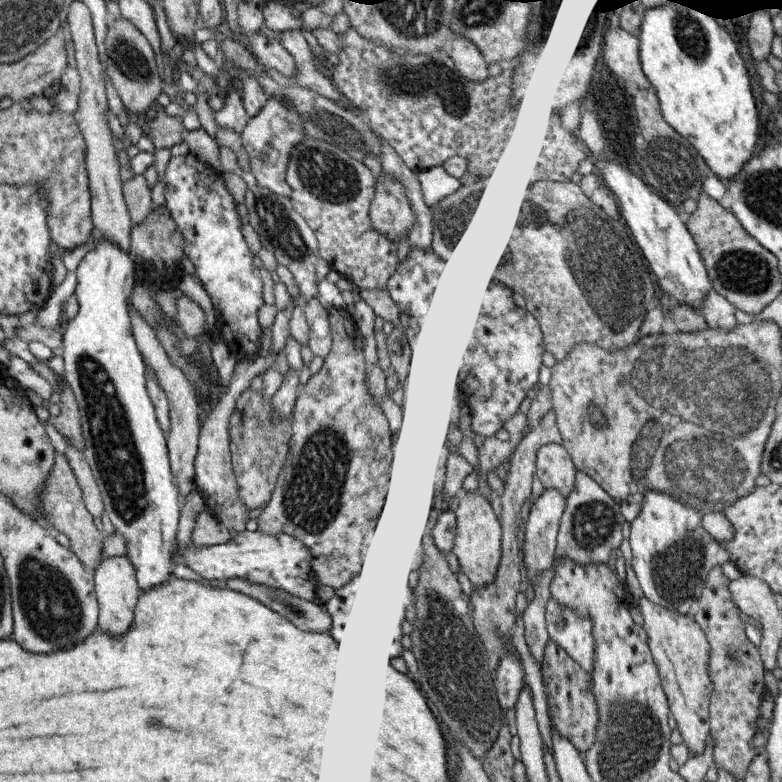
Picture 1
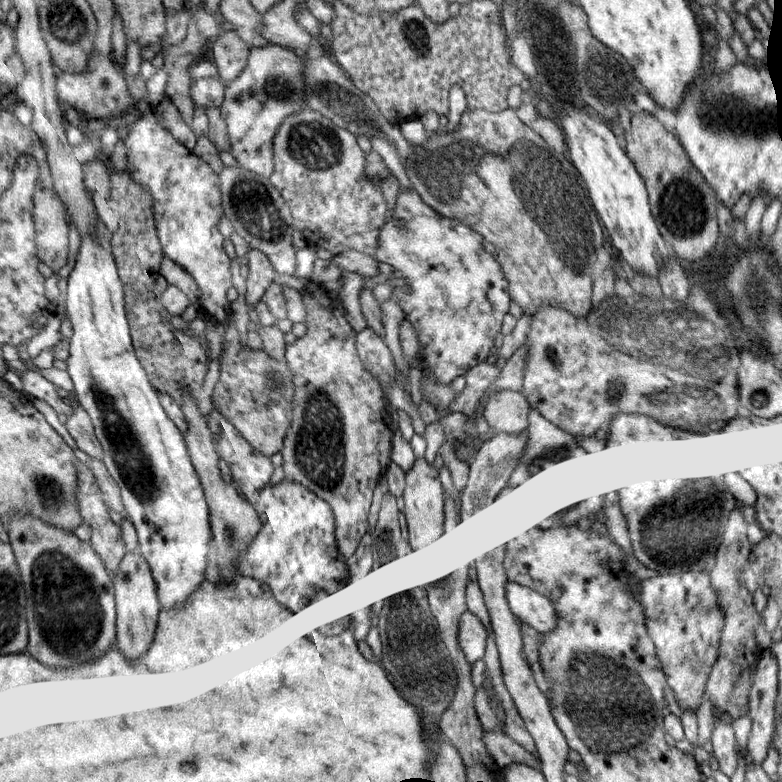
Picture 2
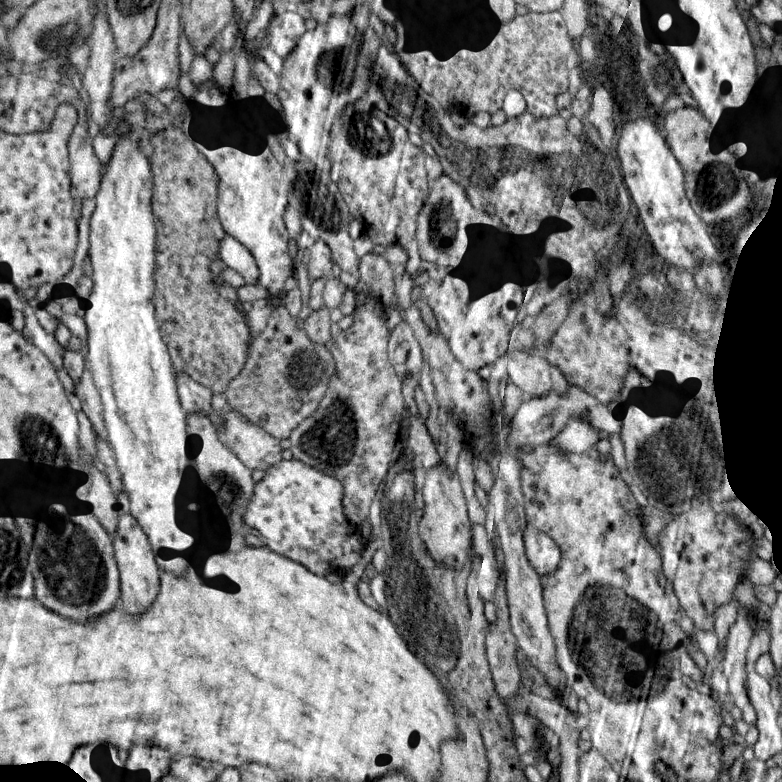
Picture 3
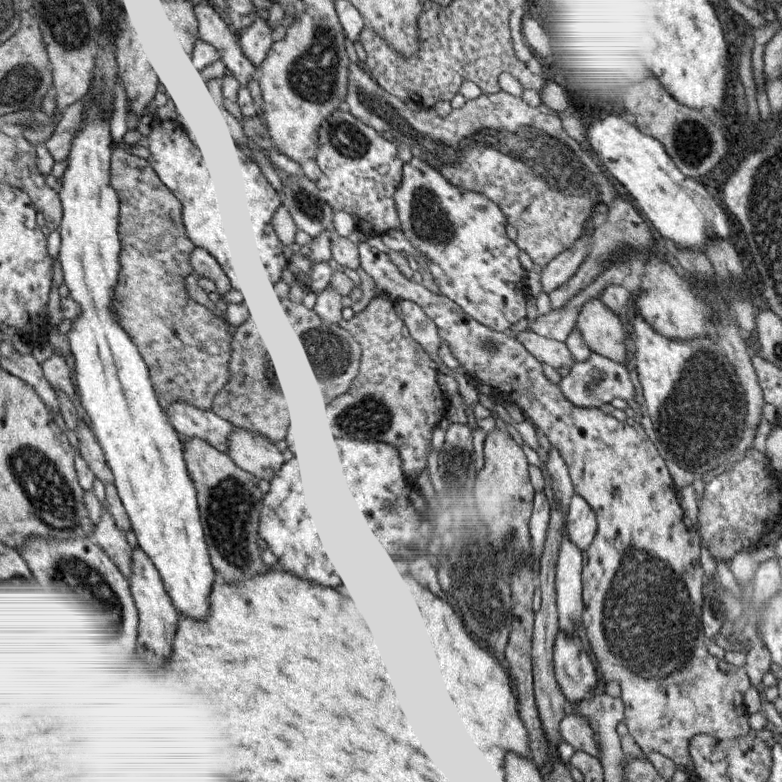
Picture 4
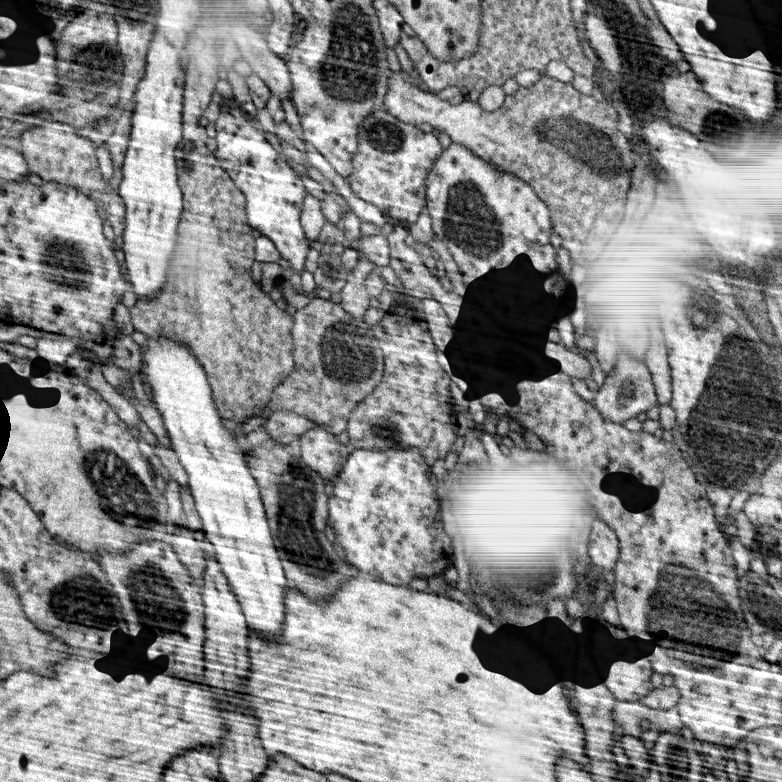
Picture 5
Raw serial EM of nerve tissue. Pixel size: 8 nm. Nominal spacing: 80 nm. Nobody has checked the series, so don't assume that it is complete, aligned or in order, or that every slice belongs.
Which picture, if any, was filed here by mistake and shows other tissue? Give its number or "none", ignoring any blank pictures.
none

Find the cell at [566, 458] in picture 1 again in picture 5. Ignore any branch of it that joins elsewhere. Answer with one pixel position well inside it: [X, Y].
[573, 364]

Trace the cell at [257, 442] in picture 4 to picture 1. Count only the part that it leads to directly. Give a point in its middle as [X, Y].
[213, 473]

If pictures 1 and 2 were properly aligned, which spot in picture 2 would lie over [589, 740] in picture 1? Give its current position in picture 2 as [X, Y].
[564, 702]

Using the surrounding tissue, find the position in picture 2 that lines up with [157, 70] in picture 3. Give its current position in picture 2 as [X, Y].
[95, 90]

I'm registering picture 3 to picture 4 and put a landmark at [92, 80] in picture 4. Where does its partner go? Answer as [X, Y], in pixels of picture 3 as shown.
[151, 36]

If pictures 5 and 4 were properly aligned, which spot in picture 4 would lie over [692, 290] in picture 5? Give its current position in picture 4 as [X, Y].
[656, 292]

